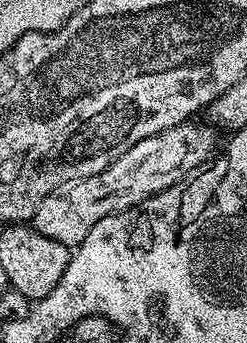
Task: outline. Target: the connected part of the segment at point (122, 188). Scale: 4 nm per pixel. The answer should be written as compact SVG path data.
M198 120L181 122L180 125L168 128L156 136L148 136L144 140L132 144L132 148L128 148L128 152L124 152L124 156L112 160L112 164L108 164L108 168L104 168L104 172L96 172L92 176L84 176L80 180L68 180L68 184L60 184L60 188L48 192L48 196L44 196L44 200L36 208L32 219L34 229L39 230L44 236L48 236L48 240L60 240L60 244L74 248L84 240L84 236L88 236L88 232L92 232L92 228L96 228L96 224L100 224L100 220L104 220L104 216L112 216L119 214L122 210L130 210L134 206L139 206L146 198L163 194L165 190L174 190L177 187L177 182L185 183L193 175L190 174L193 170L200 169L209 160L218 138L213 134L215 131L209 125L206 126L201 126Z

